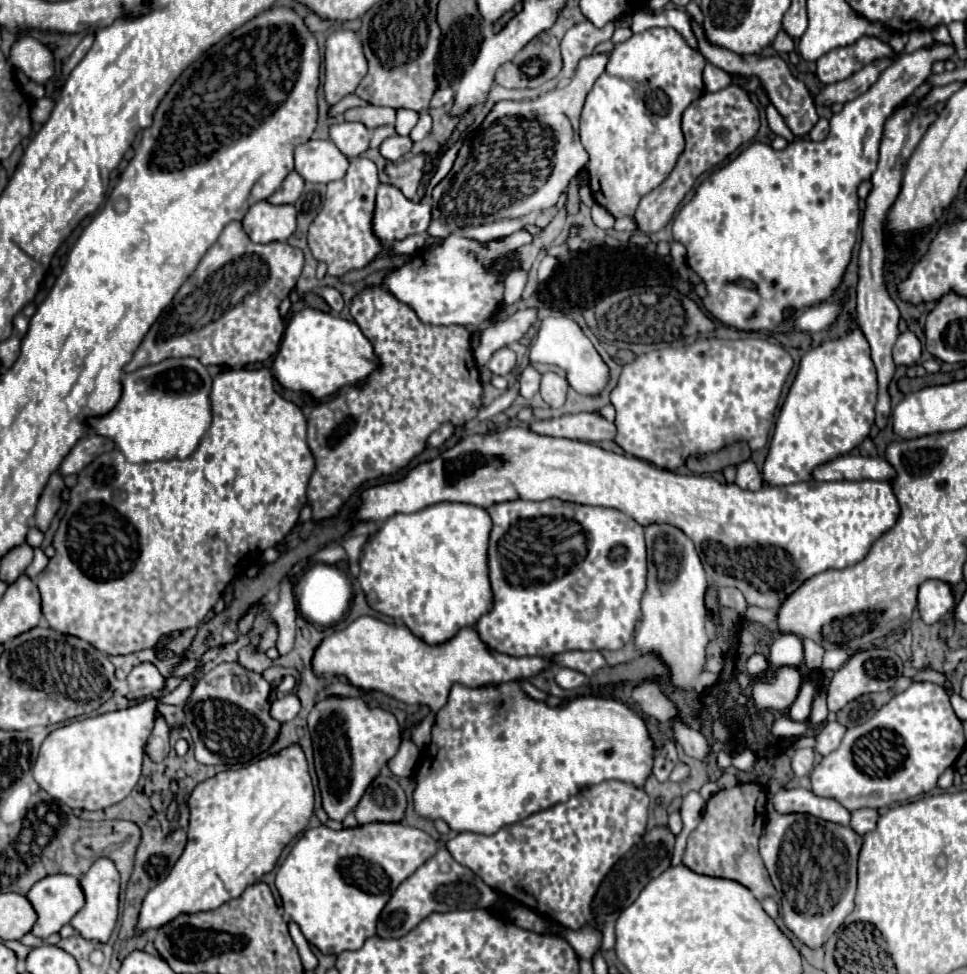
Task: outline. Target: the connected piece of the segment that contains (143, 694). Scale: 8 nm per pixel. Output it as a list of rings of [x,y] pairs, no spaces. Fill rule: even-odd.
[[[151,663],[137,665],[124,681],[117,680],[113,685],[114,693],[122,693],[131,701],[141,701],[165,687],[165,677]],[[129,687],[129,689],[127,689]],[[129,691],[129,693],[127,693]]]

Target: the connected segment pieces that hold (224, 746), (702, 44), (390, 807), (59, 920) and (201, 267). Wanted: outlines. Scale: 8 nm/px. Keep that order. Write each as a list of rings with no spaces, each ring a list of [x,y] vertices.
[[[221,663],[193,689],[185,705],[185,725],[191,729],[195,757],[203,765],[245,765],[277,741],[281,723],[269,713],[271,685],[263,675],[241,669],[239,663]]]
[[[693,23],[693,31],[695,31],[695,37],[697,37],[697,41],[699,41],[699,51],[703,53],[703,57],[705,57],[709,63],[713,63],[715,67],[719,67],[719,69],[723,69],[723,71],[727,71],[727,73],[737,73],[737,75],[743,75],[743,77],[745,77],[745,75],[757,75],[757,77],[761,79],[763,87],[767,89],[769,97],[773,99],[773,105],[777,107],[777,111],[781,113],[783,121],[785,121],[787,127],[793,131],[793,135],[805,137],[805,135],[813,129],[813,125],[815,125],[817,119],[819,119],[819,115],[817,115],[817,111],[815,111],[815,103],[813,103],[813,99],[811,99],[805,83],[797,81],[797,79],[791,75],[787,63],[785,63],[779,55],[767,57],[767,59],[763,59],[763,57],[759,57],[759,55],[737,55],[737,53],[731,53],[731,51],[727,51],[727,49],[723,49],[723,47],[711,45],[711,43],[705,39],[703,29],[701,29],[697,23]]]
[[[379,775],[365,791],[363,799],[355,809],[355,817],[359,825],[371,821],[401,821],[407,809],[407,797],[401,785],[391,779]]]
[[[61,873],[37,881],[29,889],[27,899],[39,915],[31,931],[39,939],[47,939],[51,933],[57,933],[85,903],[79,881]]]
[[[241,221],[229,223],[217,243],[205,253],[193,275],[181,285],[175,293],[169,307],[163,309],[159,319],[153,323],[141,345],[137,347],[133,359],[123,367],[125,373],[131,373],[143,365],[159,363],[167,357],[195,357],[203,365],[227,365],[239,369],[247,363],[269,361],[279,349],[283,337],[283,319],[279,317],[279,303],[295,287],[303,269],[303,251],[291,247],[289,243],[253,243],[247,233],[241,229]]]

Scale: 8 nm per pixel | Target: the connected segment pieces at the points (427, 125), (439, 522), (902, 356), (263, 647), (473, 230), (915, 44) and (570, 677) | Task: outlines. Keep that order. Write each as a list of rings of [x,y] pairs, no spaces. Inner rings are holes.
[[[421,111],[421,113],[419,113],[419,121],[417,121],[417,125],[411,129],[409,137],[411,137],[413,141],[421,141],[429,131],[431,131],[431,117],[429,117],[425,111]]]
[[[435,503],[415,513],[397,513],[389,517],[379,533],[367,543],[359,581],[369,605],[393,619],[403,619],[427,645],[441,645],[449,641],[459,629],[475,627],[479,617],[493,609],[493,591],[489,583],[487,547],[491,533],[491,517],[485,509],[467,503]]]
[[[911,331],[901,333],[897,343],[895,343],[895,347],[893,347],[893,361],[895,361],[895,365],[911,367],[919,359],[921,359],[921,343],[919,343],[919,339]]]
[[[269,625],[269,627],[267,627],[267,631],[265,631],[265,633],[263,633],[263,637],[261,637],[259,651],[267,651],[269,647],[275,647],[275,633],[277,633],[275,625]]]
[[[518,219],[497,221],[485,225],[467,225],[467,229],[461,229],[461,235],[467,239],[477,241],[489,241],[489,239],[504,237],[522,230],[524,223]]]
[[[916,29],[911,31],[910,40],[906,44],[903,53],[912,53],[921,47],[931,45],[933,42],[931,30]]]
[[[563,667],[563,669],[559,669],[559,673],[555,675],[555,681],[557,681],[557,685],[563,687],[563,689],[577,689],[577,687],[581,687],[581,685],[587,683],[587,677],[585,677],[583,673],[579,673],[579,671],[573,671],[573,669]]]

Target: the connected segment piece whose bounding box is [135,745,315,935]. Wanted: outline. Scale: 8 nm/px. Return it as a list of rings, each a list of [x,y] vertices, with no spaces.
[[[299,745],[283,749],[275,757],[255,761],[239,771],[223,771],[199,783],[189,797],[191,817],[187,831],[187,847],[175,863],[175,867],[171,869],[171,873],[167,875],[167,879],[155,885],[145,895],[135,935],[143,935],[149,929],[159,929],[159,925],[173,921],[181,913],[211,911],[227,903],[229,899],[239,897],[247,885],[257,883],[265,873],[269,873],[275,867],[283,847],[291,843],[307,827],[309,817],[313,815],[313,801],[313,783],[309,777],[305,755]]]

